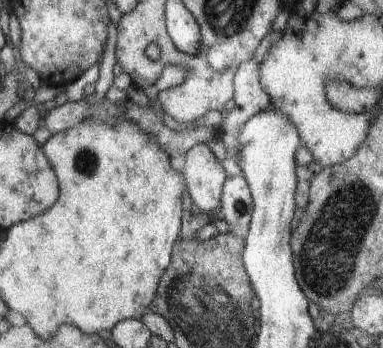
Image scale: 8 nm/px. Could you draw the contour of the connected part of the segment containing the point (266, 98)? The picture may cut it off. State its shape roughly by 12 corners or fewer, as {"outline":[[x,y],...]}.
{"outline":[[242,62],[233,77],[233,104],[222,118],[227,156],[237,156],[243,124],[265,111],[260,63]]}

